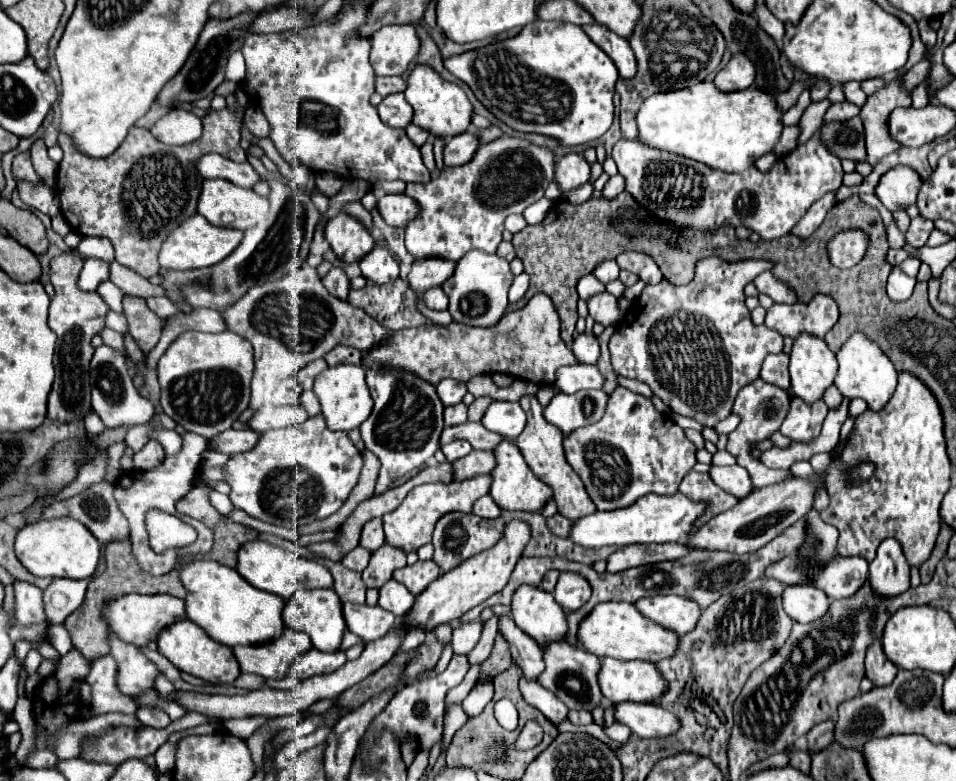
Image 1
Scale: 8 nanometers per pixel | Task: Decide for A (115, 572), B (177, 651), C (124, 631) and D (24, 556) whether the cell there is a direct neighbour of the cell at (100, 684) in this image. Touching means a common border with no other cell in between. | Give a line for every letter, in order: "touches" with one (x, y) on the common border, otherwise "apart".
A: touches (100, 657)
B: apart
C: apart
D: apart

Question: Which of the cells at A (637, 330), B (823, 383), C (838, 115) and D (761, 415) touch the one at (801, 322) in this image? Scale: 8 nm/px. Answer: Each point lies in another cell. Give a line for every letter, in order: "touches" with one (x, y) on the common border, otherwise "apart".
A: touches (774, 329)
B: touches (810, 334)
C: apart
D: apart

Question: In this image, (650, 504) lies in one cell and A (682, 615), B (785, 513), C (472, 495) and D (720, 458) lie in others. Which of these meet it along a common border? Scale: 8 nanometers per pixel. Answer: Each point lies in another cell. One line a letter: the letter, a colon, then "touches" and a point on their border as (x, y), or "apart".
A: apart
B: touches (689, 534)
C: apart
D: apart

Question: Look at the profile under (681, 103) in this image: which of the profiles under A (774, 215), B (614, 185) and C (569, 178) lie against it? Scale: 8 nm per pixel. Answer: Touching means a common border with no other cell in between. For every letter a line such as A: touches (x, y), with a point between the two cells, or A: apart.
A: touches (693, 159)
B: apart
C: apart

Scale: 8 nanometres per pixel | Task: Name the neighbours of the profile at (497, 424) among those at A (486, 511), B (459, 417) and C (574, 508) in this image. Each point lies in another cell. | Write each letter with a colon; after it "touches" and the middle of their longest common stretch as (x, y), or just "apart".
A: apart
B: apart
C: touches (526, 419)

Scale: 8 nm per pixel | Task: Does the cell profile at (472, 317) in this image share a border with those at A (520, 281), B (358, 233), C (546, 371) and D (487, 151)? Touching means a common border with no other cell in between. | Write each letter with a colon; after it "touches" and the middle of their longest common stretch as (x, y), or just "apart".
A: touches (508, 290)
B: apart
C: touches (477, 326)
D: touches (477, 249)

